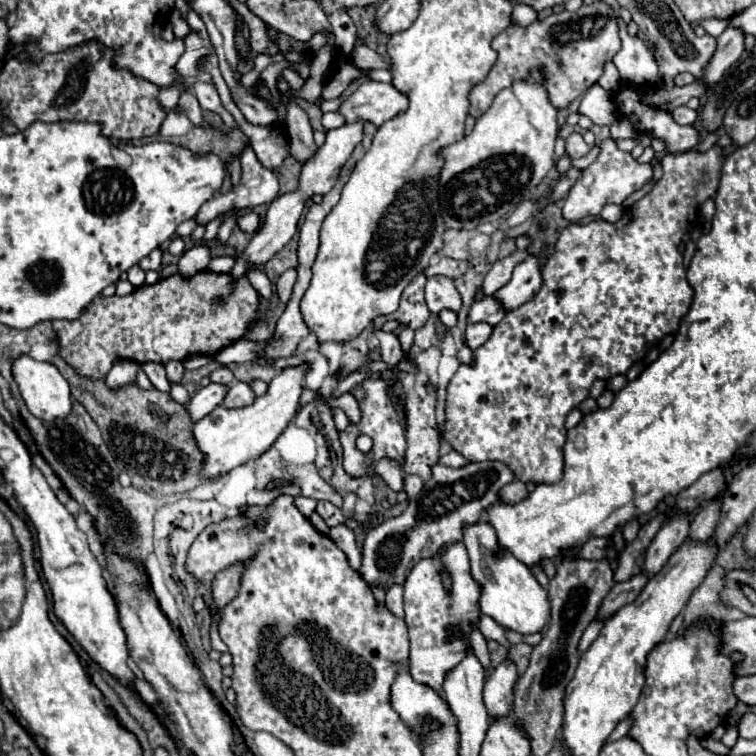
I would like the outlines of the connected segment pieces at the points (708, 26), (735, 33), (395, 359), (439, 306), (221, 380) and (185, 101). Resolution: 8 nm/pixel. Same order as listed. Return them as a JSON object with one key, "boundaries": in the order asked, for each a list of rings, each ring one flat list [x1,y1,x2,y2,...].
{"boundaries":[[[703,20,701,26,705,28,705,32,713,38,717,38,727,26,729,26,729,20]],[[727,28,717,38,717,50,713,58,707,62,703,74,699,76,699,82,703,82,705,86,713,86,715,82,719,82,723,72,741,56,741,52,743,52,743,34,735,28]],[[377,330,375,334,377,334,379,342,381,342,381,358,383,358,383,362,393,372,397,372,397,364,403,360,403,354,401,354,401,346,399,346,397,336,391,334,391,332,381,332,381,330]],[[431,276,425,286,425,300,433,314,439,314,441,310,453,310,459,312,461,308,461,294,457,292,453,280,445,276]],[[217,368,213,374,211,374,211,380,217,382,217,384,225,384,225,386,231,386,235,382,235,376,227,370,227,368]],[[191,91,182,92,178,107,188,116,195,126,205,126,202,118,202,109]]]}

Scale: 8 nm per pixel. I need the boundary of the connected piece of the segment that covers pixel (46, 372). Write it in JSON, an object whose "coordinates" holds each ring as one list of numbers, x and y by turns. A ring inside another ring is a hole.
{"coordinates":[[21,354,19,358,13,360,11,372,13,372,13,378,15,378,17,386,19,386,19,392,21,392,23,400,25,400,29,412,35,418,55,420,55,418,65,418,67,414,71,414,69,384,63,378,63,374,55,368,55,364,51,364,51,362,39,362,39,360,33,360,27,354]]}

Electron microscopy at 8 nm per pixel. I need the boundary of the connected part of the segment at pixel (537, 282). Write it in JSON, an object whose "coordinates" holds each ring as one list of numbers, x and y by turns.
{"coordinates":[[529,256,525,262,517,264,513,270,513,276,509,284,505,284,501,290,493,294,493,300,501,304,505,312,515,310,517,306,525,304,537,290,541,288,541,266,535,256]]}

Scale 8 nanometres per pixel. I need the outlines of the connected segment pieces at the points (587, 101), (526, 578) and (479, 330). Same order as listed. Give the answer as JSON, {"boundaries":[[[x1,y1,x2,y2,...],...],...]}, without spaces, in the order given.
{"boundaries":[[[593,84,579,106,579,114,587,116,593,124,609,126,617,120,617,106,613,106,613,96,599,84]],[[475,522,473,526,465,526,463,544,469,554,471,576,481,586,479,594,479,610,499,622,503,628,509,628,519,634,541,632,549,622,549,600,547,592,535,580,531,570,519,562,511,552,503,550,497,542,497,534,489,522]],[[479,322,479,324,469,324,467,330,465,330,465,336,467,336,465,344,467,344,471,350,477,350,479,346,483,346,483,344,489,340,491,332,493,332,493,328,491,328,489,324,483,324,483,322]]]}

